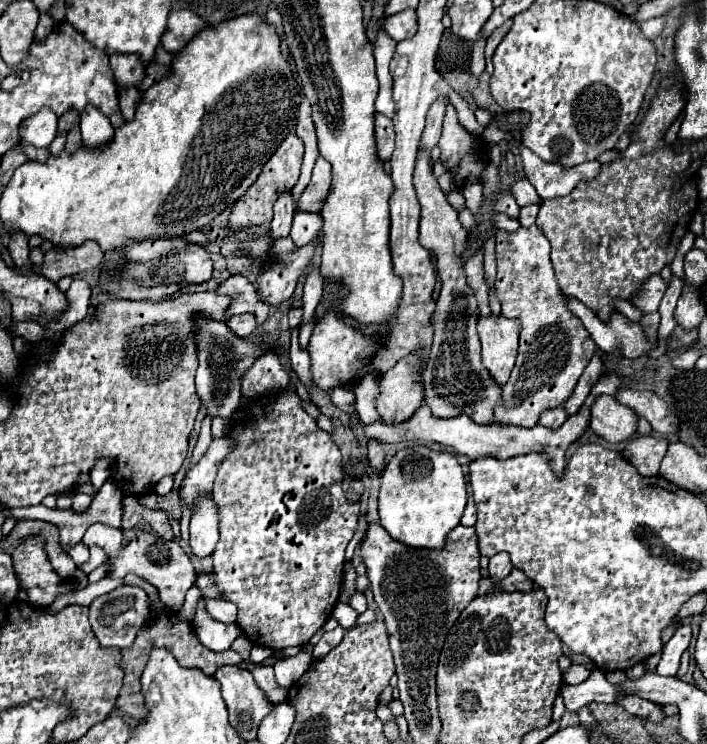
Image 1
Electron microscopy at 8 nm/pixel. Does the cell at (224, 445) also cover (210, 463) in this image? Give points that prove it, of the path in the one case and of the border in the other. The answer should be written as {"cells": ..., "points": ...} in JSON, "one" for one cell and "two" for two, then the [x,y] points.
{"cells":"one","points":[[215,454]]}

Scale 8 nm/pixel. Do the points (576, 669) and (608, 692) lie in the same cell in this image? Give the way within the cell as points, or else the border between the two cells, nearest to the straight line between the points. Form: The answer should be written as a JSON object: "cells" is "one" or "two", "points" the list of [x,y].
{"cells":"two","points":[[568,685],[581,684],[581,682],[587,680],[587,678],[589,678],[589,676],[591,675],[591,668]]}

